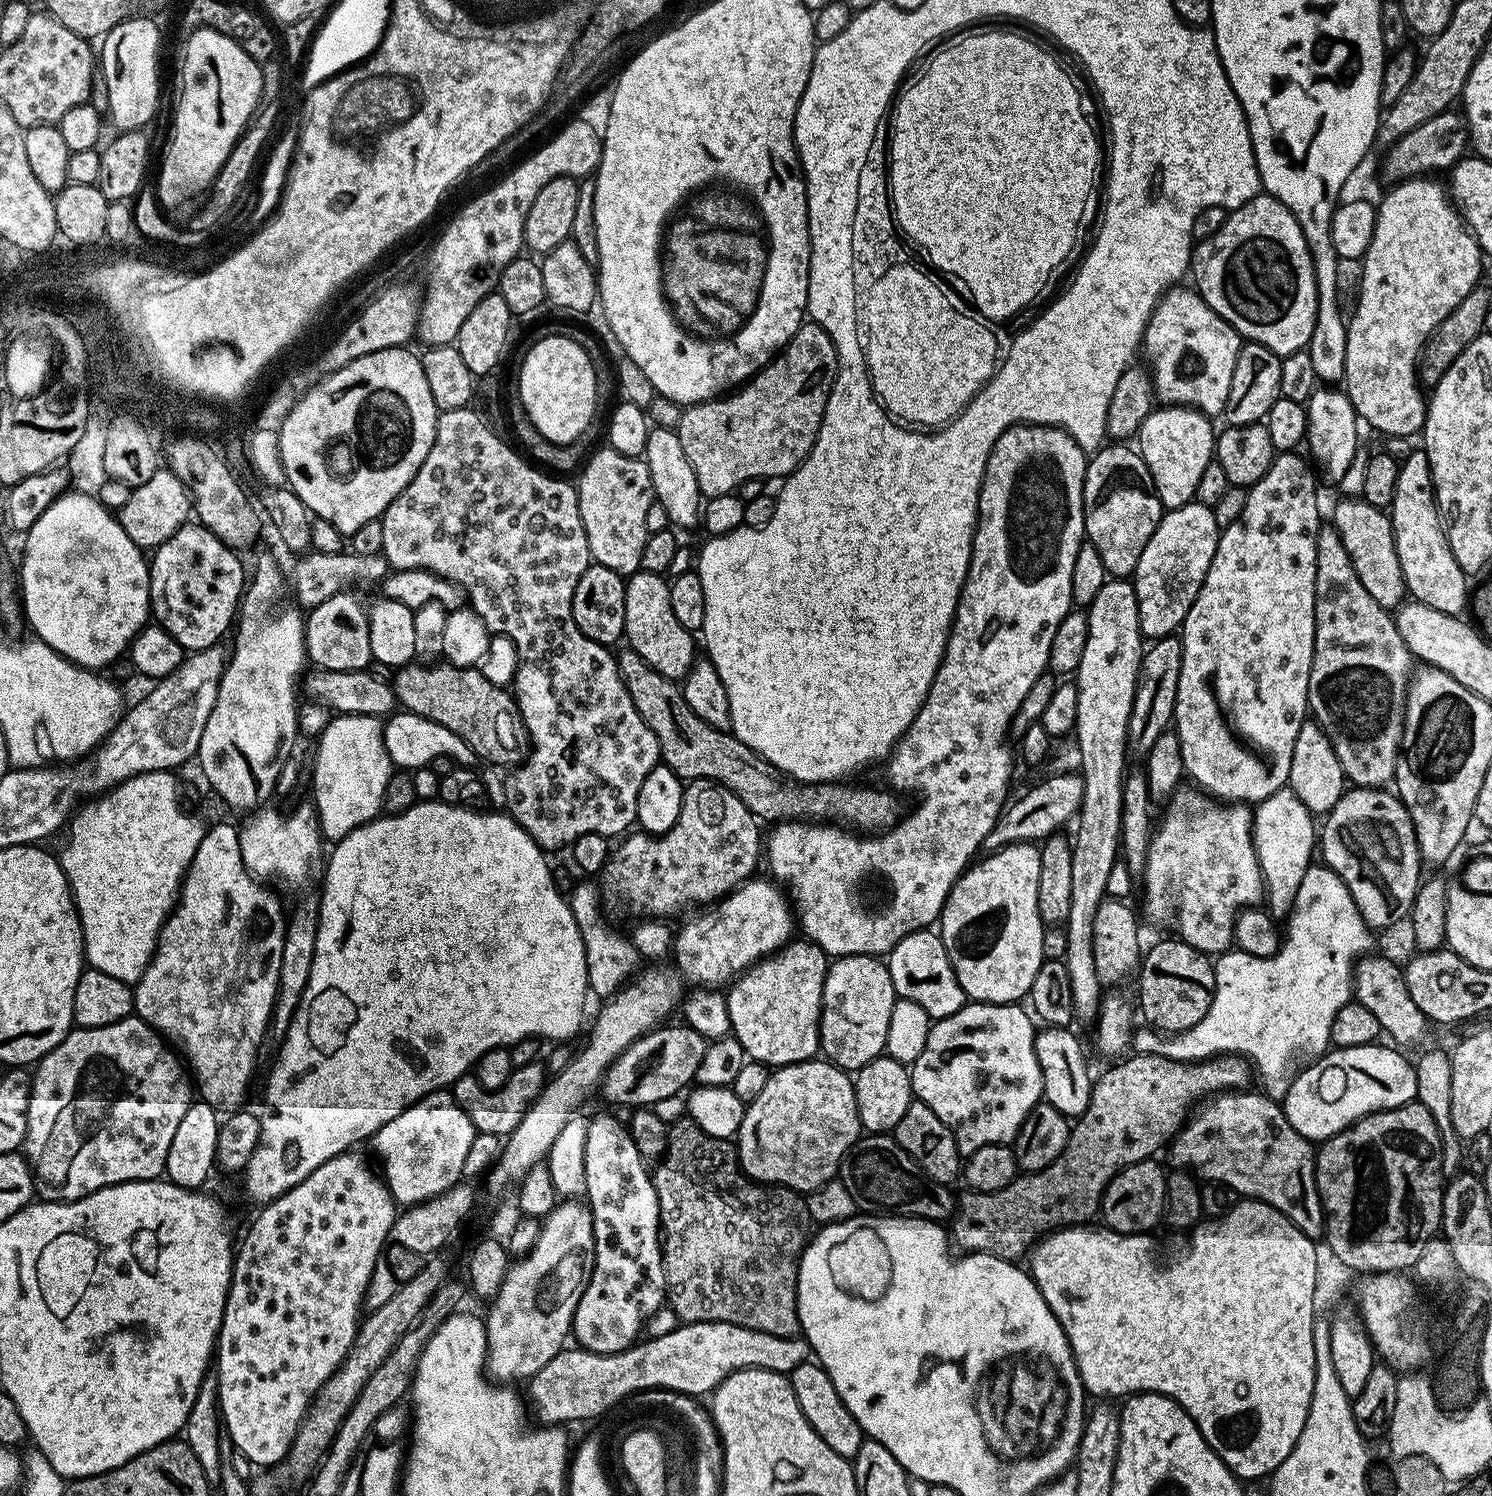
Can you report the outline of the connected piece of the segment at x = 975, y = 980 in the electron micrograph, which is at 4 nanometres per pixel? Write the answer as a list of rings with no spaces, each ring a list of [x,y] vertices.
[[[1035,843],[1031,844],[1009,844],[983,857],[985,860],[977,859],[959,878],[955,886],[950,890],[947,900],[944,901],[944,908],[940,912],[938,921],[938,935],[941,942],[946,946],[946,954],[952,963],[952,969],[956,972],[958,982],[962,986],[965,997],[969,1001],[981,1004],[1014,1004],[1024,999],[1032,991],[1034,974],[1043,966],[1045,959],[1042,954],[1042,938],[1046,925],[1040,920],[1038,914],[1038,870],[1040,869],[1040,848]]]

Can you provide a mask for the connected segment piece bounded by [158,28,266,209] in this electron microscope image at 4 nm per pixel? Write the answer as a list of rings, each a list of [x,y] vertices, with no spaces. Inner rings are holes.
[[[198,28],[187,39],[184,65],[180,68],[176,125],[160,164],[158,199],[165,209],[186,203],[212,184],[232,148],[249,127],[261,103],[260,91],[266,88],[261,65],[252,60],[238,42],[226,38],[226,34],[213,28]]]

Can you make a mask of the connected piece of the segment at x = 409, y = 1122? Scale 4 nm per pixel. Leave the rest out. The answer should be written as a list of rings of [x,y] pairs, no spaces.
[[[448,1090],[424,1096],[402,1110],[398,1118],[378,1129],[371,1137],[370,1144],[376,1147],[384,1163],[382,1179],[397,1205],[424,1203],[459,1183],[464,1176],[470,1142],[474,1142],[476,1133],[470,1118],[466,1118],[462,1106],[458,1106]]]

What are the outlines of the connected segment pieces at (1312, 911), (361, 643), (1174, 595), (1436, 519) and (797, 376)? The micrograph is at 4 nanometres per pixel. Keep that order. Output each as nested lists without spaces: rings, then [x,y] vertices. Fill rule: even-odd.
[[[1310,866],[1306,870],[1306,874],[1302,878],[1302,882],[1298,886],[1298,894],[1292,903],[1292,911],[1286,917],[1288,923],[1288,933],[1285,931],[1282,936],[1280,948],[1272,957],[1254,957],[1252,954],[1244,953],[1239,950],[1229,950],[1219,953],[1215,957],[1214,967],[1216,969],[1216,993],[1210,1002],[1210,1010],[1206,1010],[1206,1014],[1202,1018],[1202,1022],[1198,1022],[1190,1030],[1178,1032],[1172,1035],[1161,1034],[1151,1026],[1137,1027],[1132,1033],[1131,1047],[1135,1049],[1141,1056],[1146,1054],[1154,1054],[1155,1056],[1165,1056],[1171,1060],[1183,1060],[1185,1062],[1195,1062],[1197,1060],[1209,1060],[1211,1056],[1221,1054],[1231,1054],[1234,1056],[1242,1056],[1247,1058],[1253,1069],[1258,1073],[1258,1080],[1261,1080],[1263,1091],[1271,1096],[1273,1100],[1280,1102],[1291,1086],[1292,1081],[1296,1078],[1296,1073],[1301,1071],[1300,1056],[1308,1056],[1307,1058],[1316,1058],[1321,1054],[1329,1051],[1332,1035],[1330,1034],[1330,1026],[1334,1022],[1334,1014],[1338,1014],[1338,1010],[1342,1010],[1342,1006],[1346,1006],[1354,996],[1354,969],[1357,960],[1369,955],[1373,951],[1372,936],[1373,929],[1368,927],[1368,921],[1365,913],[1356,905],[1356,900],[1352,897],[1352,892],[1348,889],[1349,881],[1341,876],[1332,868],[1327,866]]]
[[[348,590],[334,594],[307,613],[304,641],[308,659],[317,669],[325,672],[358,670],[367,669],[373,663],[370,616],[365,606],[363,608],[351,594]]]
[[[1197,500],[1165,511],[1134,573],[1141,637],[1170,636],[1183,625],[1194,598],[1198,598],[1198,590],[1202,590],[1206,570],[1214,562],[1221,531],[1215,511]]]
[[[1414,450],[1409,456],[1405,456],[1398,474],[1398,486],[1394,492],[1390,515],[1392,528],[1396,531],[1396,549],[1398,550],[1398,562],[1402,562],[1402,574],[1404,575],[1404,587],[1407,595],[1415,603],[1425,604],[1434,610],[1442,610],[1442,614],[1460,616],[1470,604],[1469,577],[1458,566],[1458,562],[1452,553],[1452,547],[1448,544],[1448,534],[1445,521],[1440,521],[1441,505],[1436,503],[1436,490],[1432,486],[1432,471],[1428,455],[1423,450]]]
[[[805,322],[794,338],[790,338],[788,345],[781,348],[774,359],[739,390],[723,398],[687,405],[681,411],[674,431],[682,442],[682,450],[686,450],[686,458],[690,458],[690,466],[694,466],[694,478],[698,478],[701,497],[735,493],[740,484],[747,480],[764,480],[768,476],[787,477],[808,457],[824,417],[832,383],[838,379],[836,355],[838,349],[833,333],[825,330],[821,324]]]

